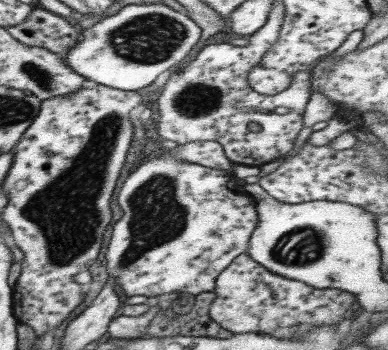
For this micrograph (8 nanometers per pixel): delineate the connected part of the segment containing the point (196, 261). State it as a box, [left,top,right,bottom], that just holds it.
[105,154,257,298]

